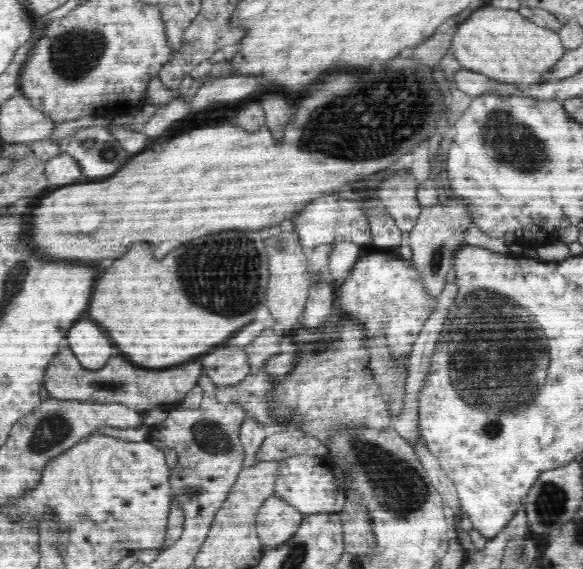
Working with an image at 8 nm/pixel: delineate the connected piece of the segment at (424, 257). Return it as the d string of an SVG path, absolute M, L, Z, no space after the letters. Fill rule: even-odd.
M451 196L445 202L436 202L430 207L422 207L415 228L405 236L405 244L411 247L413 258L410 262L416 264L416 270L423 276L429 295L438 297L448 284L447 274L449 270L454 269L455 252L463 248L464 233L474 224L471 203L459 196Z

